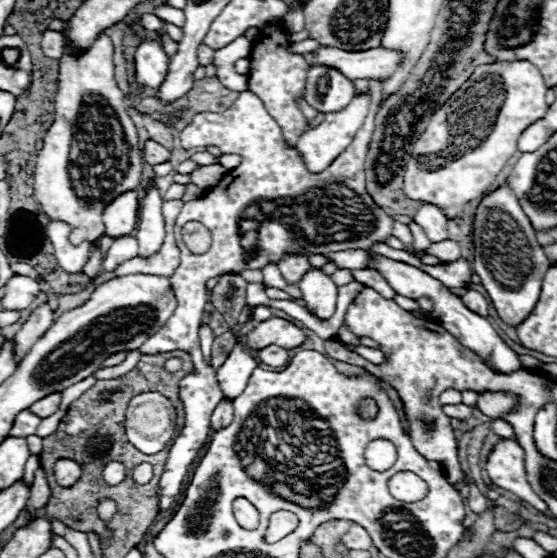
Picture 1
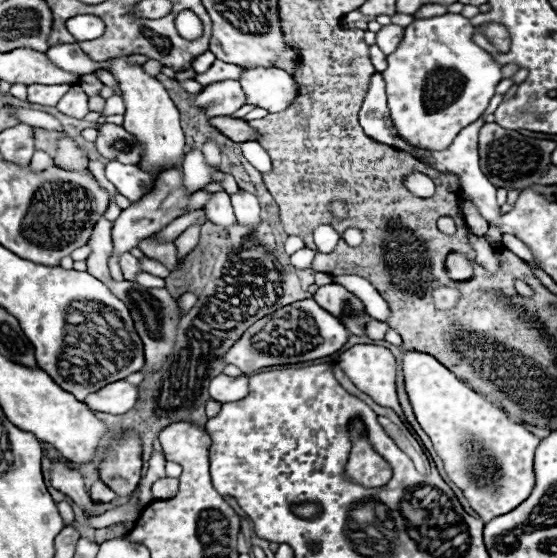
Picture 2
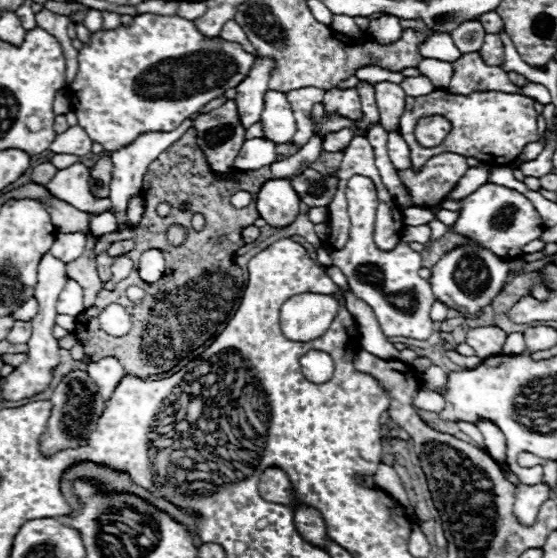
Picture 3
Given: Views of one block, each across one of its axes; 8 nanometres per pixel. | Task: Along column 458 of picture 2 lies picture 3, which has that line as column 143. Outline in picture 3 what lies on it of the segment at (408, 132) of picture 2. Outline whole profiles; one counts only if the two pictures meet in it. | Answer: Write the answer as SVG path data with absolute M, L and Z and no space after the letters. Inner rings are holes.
M140 14L130 28L116 28L110 32L94 32L78 56L78 74L68 88L68 98L78 116L78 124L88 136L102 144L104 150L118 150L142 132L170 132L186 118L196 114L206 102L222 96L228 88L236 88L246 78L256 56L248 54L240 44L222 40L220 36L208 38L194 28L194 24L180 16Z

